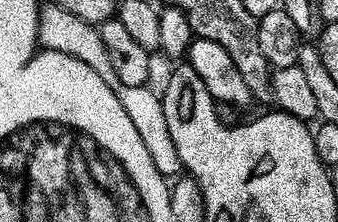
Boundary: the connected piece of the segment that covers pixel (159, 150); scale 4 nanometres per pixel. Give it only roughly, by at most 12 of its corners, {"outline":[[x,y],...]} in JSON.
{"outline":[[76,16],[76,44],[56,52],[86,62],[116,92],[154,166],[165,178],[182,165],[161,97],[126,86],[110,66],[99,27]]}

